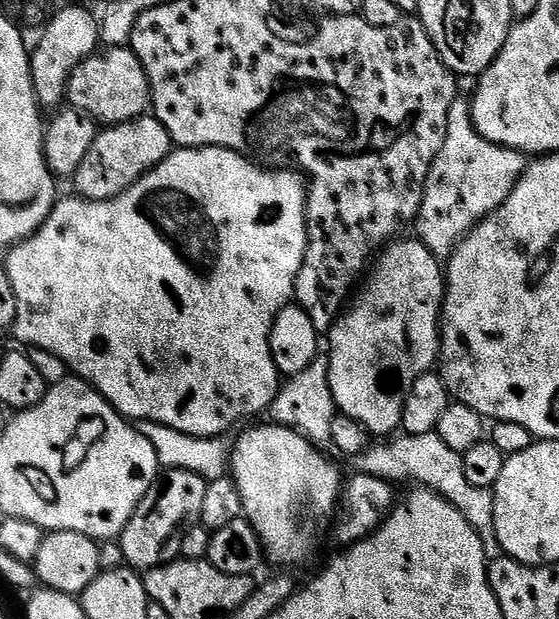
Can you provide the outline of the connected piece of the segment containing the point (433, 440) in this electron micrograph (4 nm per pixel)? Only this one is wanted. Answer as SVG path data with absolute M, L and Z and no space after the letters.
M435 431L421 435L401 434L399 438L377 442L380 443L377 447L376 444L369 446L368 450L355 456L355 470L362 475L387 479L396 485L406 482L413 475L419 486L427 487L429 491L437 491L442 498L450 501L464 514L466 521L470 521L470 525L474 525L474 529L482 537L488 560L501 558L504 550L498 541L498 533L494 529L494 497L489 488L470 485L470 480L466 478L466 469L462 469L464 456L454 453L454 449L449 449L446 441L442 441L442 437Z

